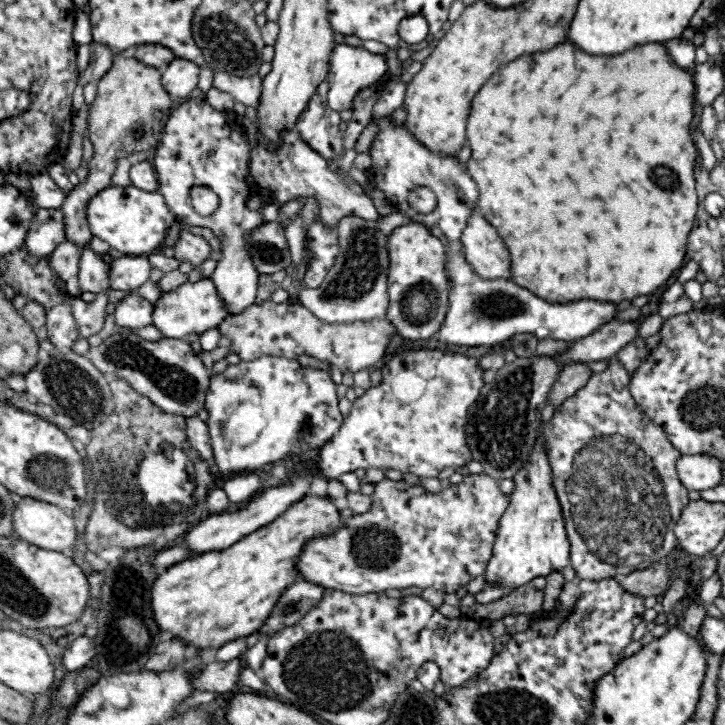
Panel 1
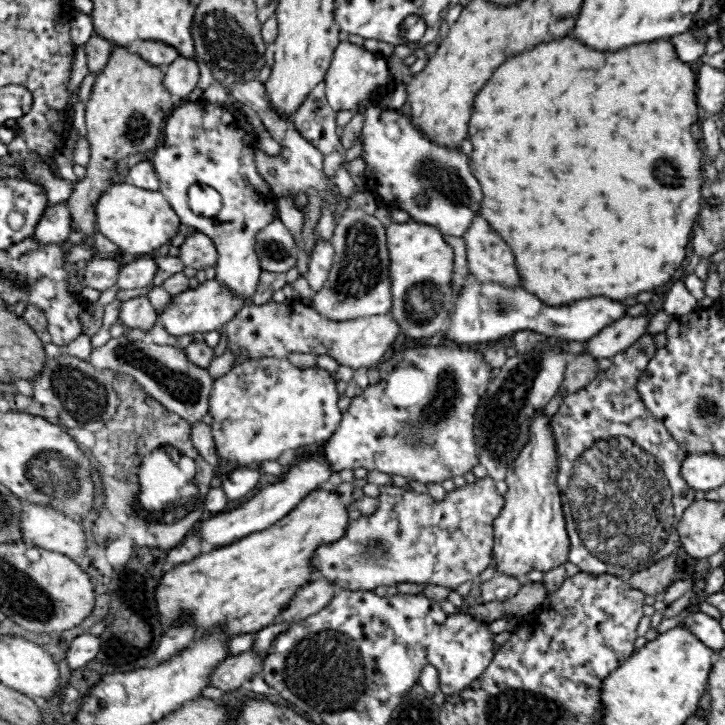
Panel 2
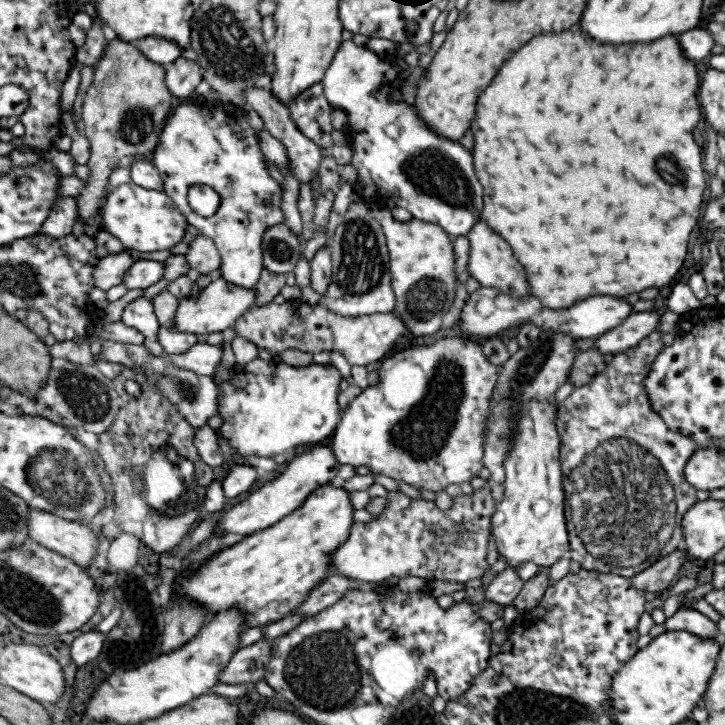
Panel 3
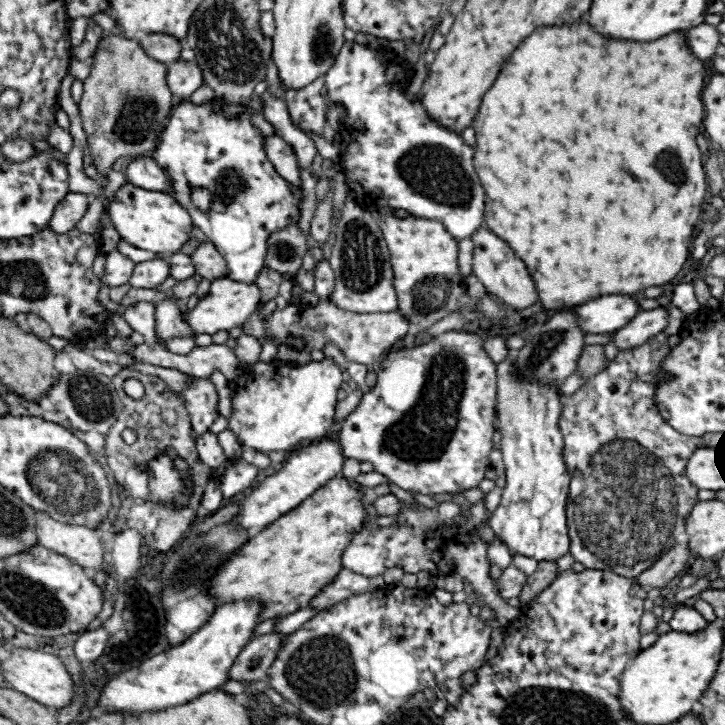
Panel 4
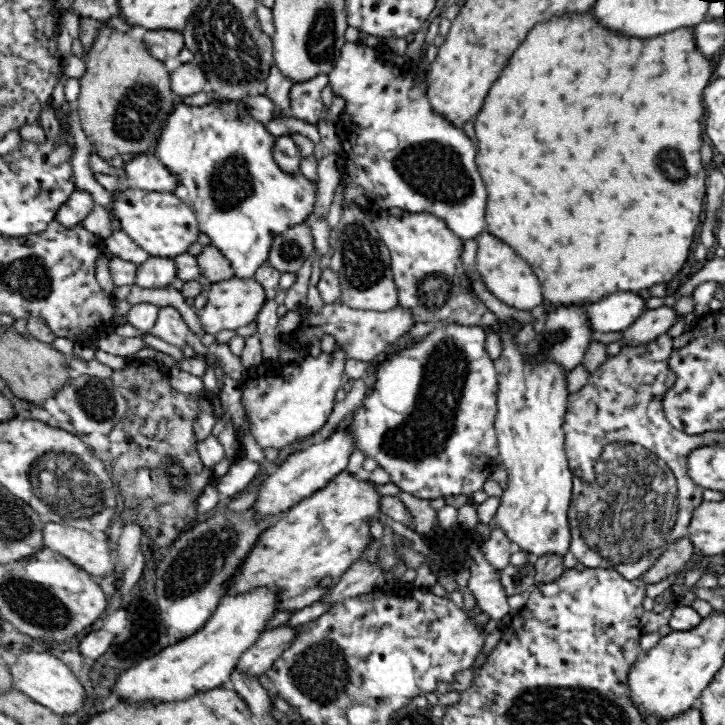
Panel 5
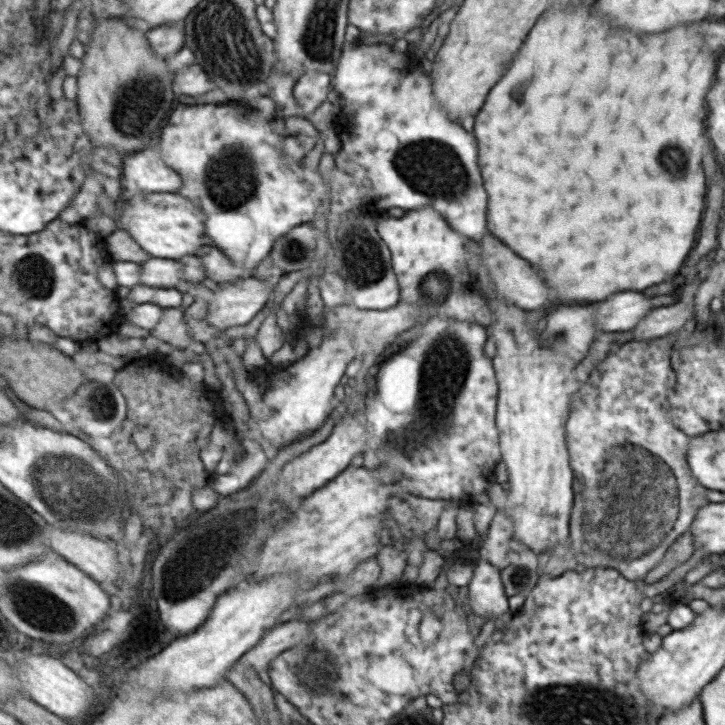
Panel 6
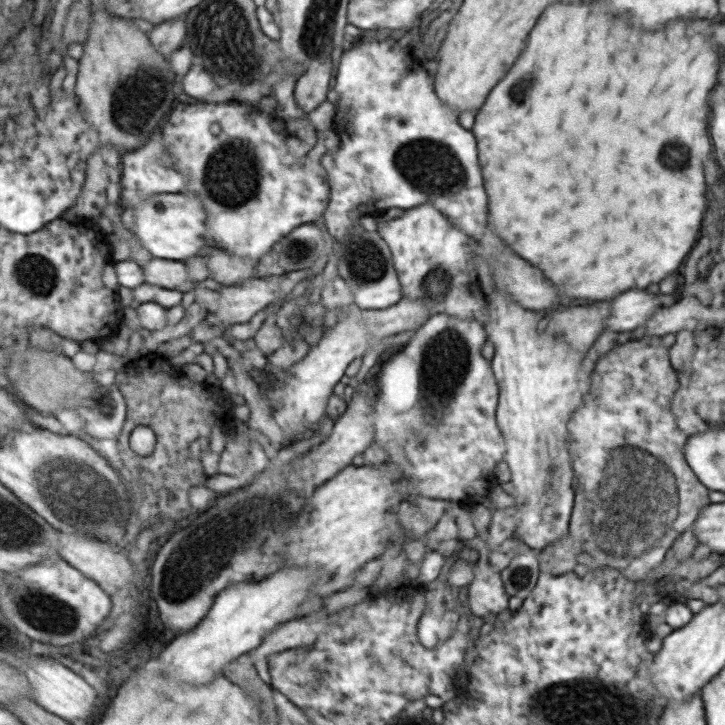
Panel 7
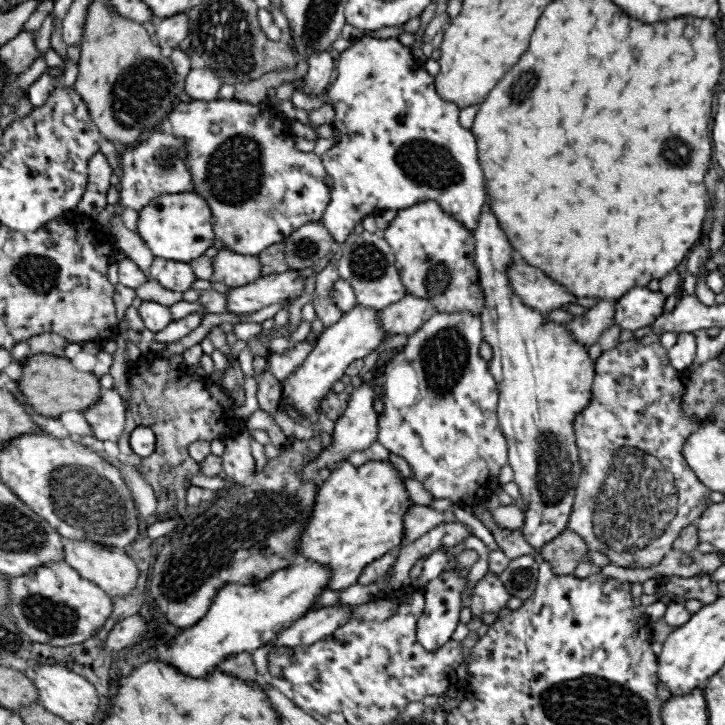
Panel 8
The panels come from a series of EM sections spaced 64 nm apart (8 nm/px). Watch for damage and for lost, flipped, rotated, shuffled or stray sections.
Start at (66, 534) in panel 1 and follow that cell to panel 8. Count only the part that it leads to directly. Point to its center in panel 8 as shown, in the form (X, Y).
(111, 569)

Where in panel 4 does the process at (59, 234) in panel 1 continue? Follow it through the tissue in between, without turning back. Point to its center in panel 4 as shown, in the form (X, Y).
(74, 207)

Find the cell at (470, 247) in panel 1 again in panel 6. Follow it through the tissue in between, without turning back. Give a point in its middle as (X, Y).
(514, 278)

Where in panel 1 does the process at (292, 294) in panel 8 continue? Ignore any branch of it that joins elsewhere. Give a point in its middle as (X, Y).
(195, 307)

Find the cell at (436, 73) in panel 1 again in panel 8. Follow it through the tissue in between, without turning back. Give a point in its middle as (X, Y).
(482, 44)

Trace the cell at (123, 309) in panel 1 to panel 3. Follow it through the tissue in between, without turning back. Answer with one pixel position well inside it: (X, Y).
(203, 359)

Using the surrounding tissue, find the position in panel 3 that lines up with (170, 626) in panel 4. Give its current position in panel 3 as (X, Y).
(170, 626)

